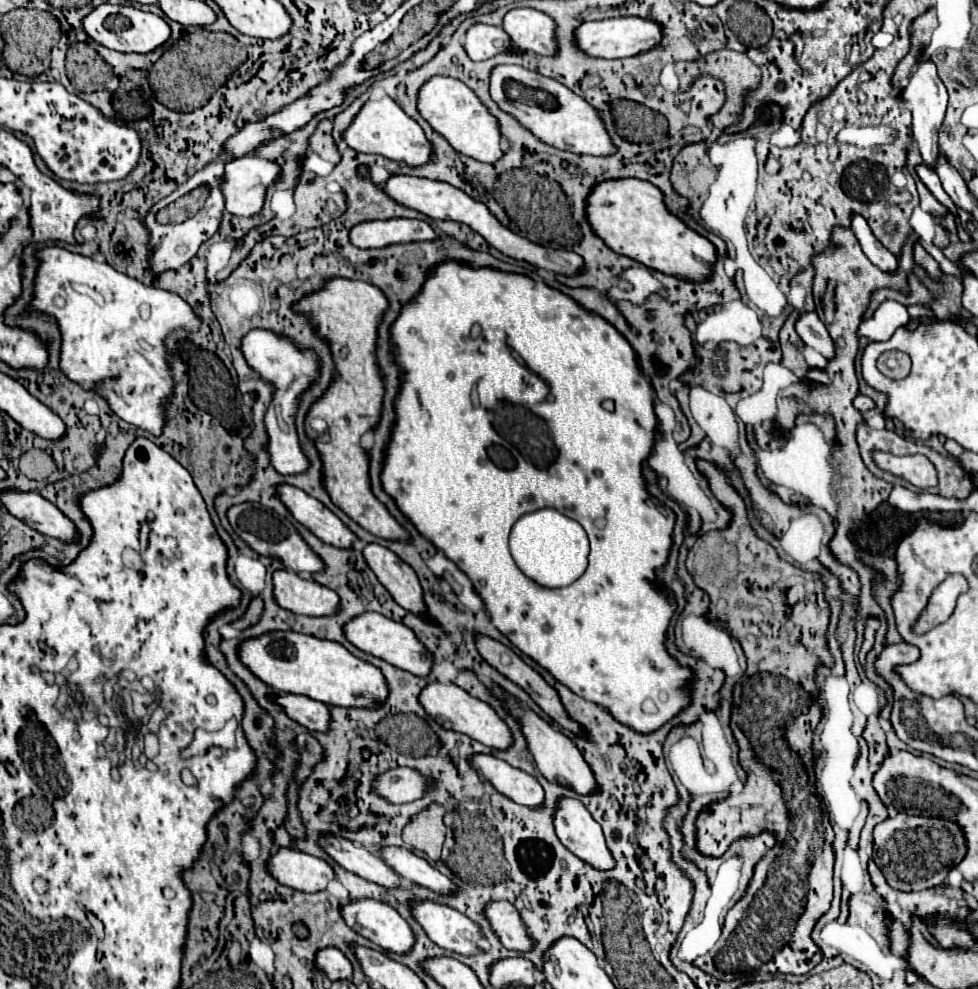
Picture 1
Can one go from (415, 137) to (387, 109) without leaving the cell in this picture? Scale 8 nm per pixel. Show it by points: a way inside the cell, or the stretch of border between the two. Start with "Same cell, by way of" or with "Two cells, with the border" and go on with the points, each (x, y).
Same cell, by way of (398, 126)

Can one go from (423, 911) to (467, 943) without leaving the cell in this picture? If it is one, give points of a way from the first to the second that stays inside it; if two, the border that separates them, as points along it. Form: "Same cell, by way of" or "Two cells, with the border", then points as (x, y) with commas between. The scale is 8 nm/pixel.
Same cell, by way of (453, 945)

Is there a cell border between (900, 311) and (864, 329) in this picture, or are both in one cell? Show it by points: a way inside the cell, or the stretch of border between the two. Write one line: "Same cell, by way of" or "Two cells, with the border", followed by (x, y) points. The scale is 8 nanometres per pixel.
Same cell, by way of (882, 323)

